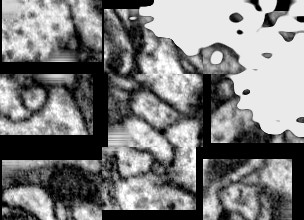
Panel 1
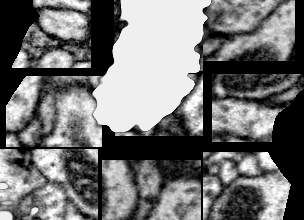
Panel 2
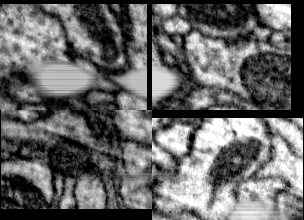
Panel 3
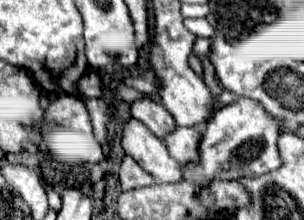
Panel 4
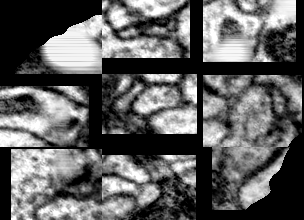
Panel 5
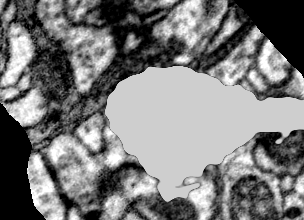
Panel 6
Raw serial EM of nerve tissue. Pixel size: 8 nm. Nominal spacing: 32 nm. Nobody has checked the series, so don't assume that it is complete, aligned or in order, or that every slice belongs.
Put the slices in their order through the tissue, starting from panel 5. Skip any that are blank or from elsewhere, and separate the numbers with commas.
5, 4, 6, 1, 3, 2

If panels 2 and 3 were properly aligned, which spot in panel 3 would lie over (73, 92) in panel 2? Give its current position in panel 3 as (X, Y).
(151, 186)

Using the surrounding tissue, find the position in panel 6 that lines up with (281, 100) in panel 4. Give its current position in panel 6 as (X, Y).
(238, 206)

